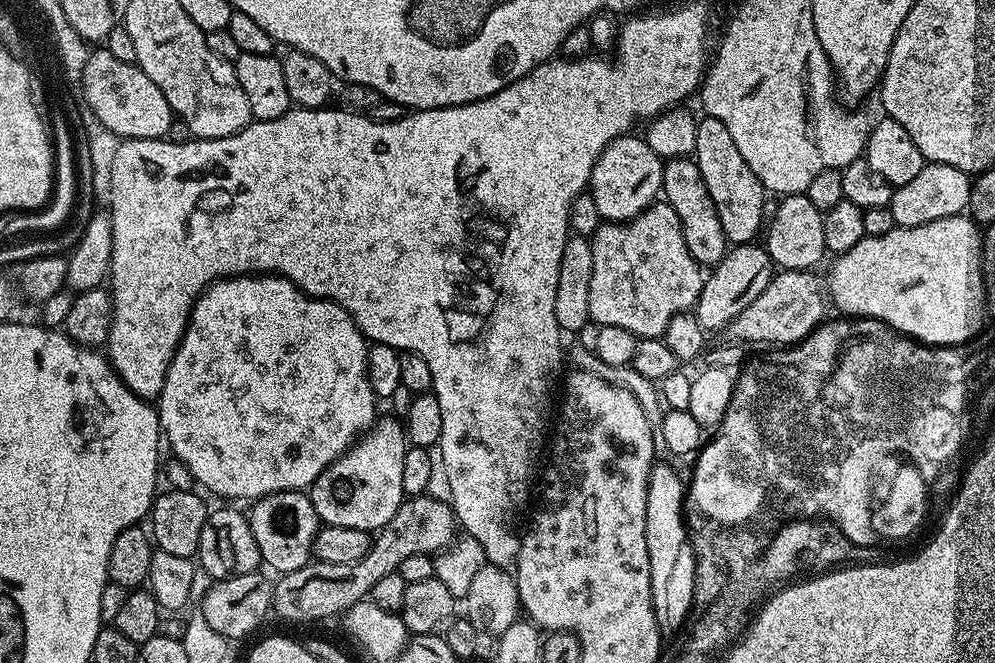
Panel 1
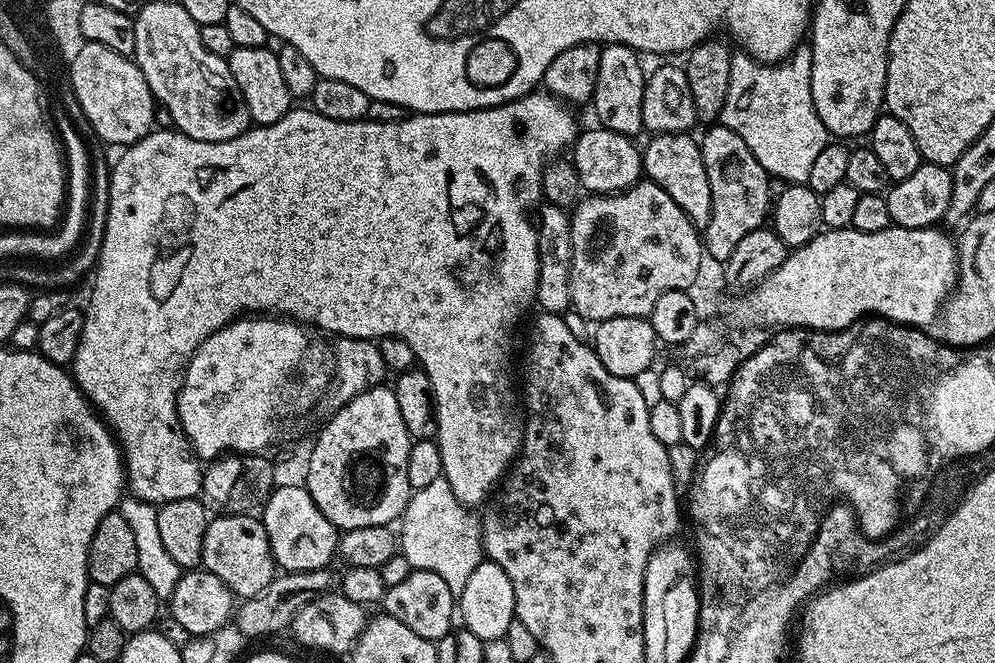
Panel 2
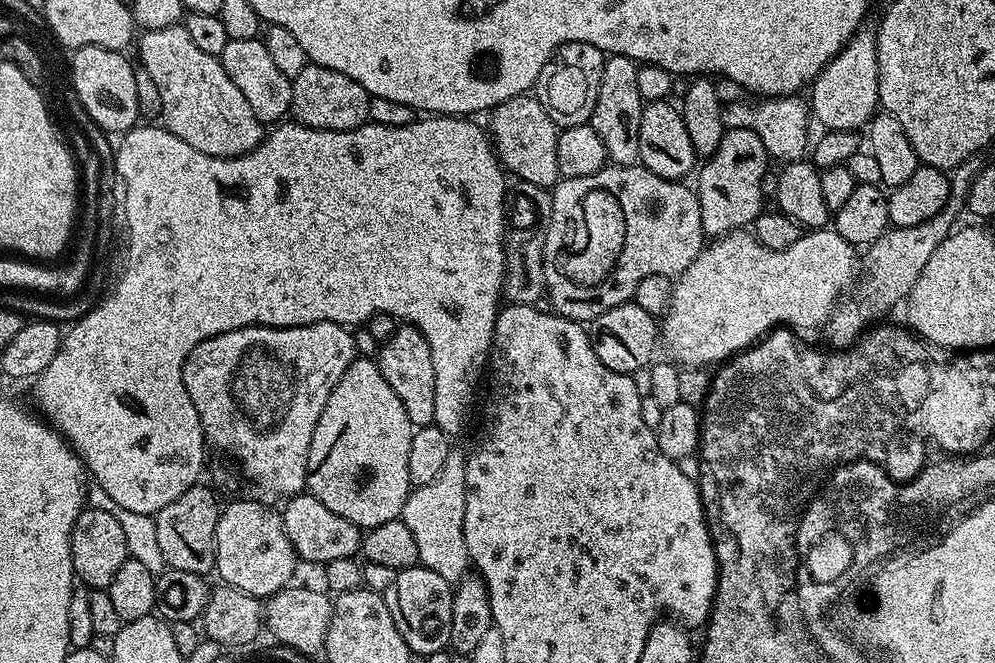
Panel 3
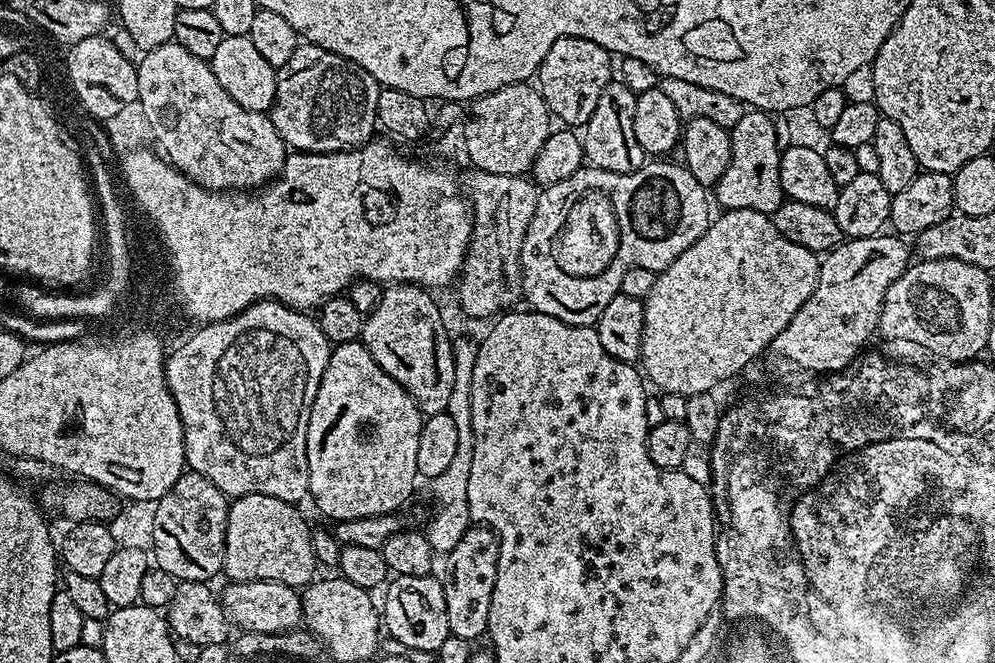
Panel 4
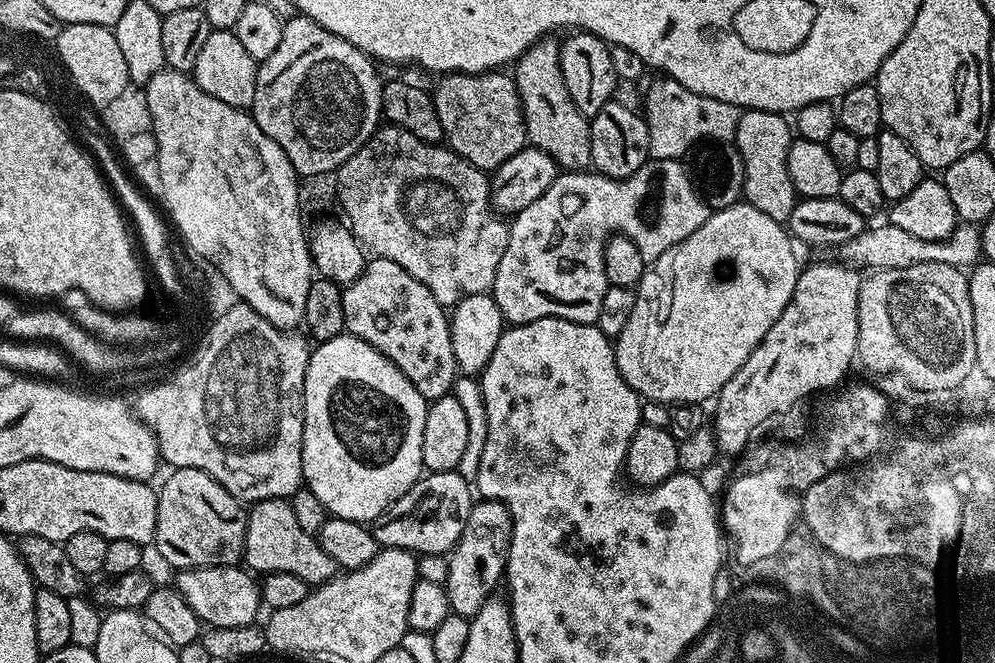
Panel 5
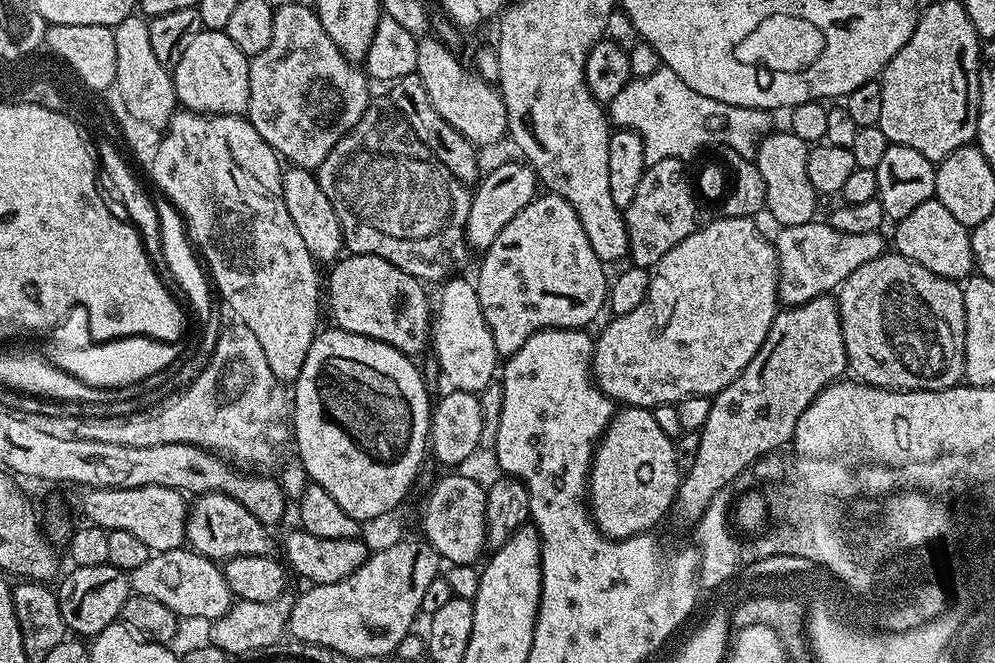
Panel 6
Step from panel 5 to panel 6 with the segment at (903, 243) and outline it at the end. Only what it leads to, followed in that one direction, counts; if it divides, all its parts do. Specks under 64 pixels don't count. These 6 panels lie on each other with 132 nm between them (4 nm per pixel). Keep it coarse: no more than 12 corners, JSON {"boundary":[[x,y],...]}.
{"boundary":[[827,222],[775,237],[781,305],[835,293],[884,255],[880,232]]}

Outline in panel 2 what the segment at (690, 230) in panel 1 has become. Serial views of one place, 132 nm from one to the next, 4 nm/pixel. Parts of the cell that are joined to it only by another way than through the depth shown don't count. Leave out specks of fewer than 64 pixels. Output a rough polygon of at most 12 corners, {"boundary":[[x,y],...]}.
{"boundary":[[695,135],[643,145],[643,175],[703,230],[710,178]]}

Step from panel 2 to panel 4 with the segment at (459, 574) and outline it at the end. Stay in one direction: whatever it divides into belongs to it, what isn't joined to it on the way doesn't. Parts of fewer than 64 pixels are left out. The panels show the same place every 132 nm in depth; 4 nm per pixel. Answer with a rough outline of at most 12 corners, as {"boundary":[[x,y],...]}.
{"boundary":[[456,336],[448,413],[458,429],[450,467],[430,481],[433,553],[470,527],[466,486],[474,450],[470,382],[478,344]]}

